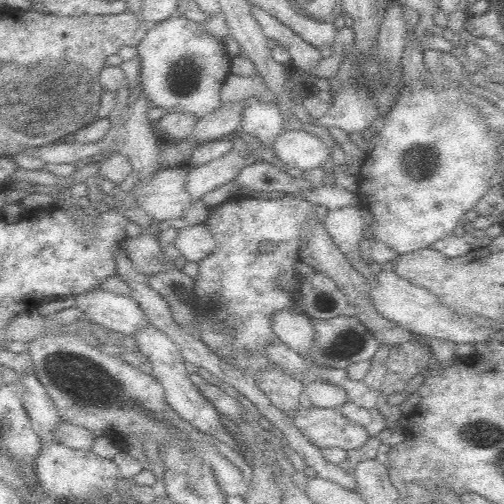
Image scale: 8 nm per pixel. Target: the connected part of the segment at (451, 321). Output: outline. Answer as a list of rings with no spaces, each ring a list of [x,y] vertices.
[[[381,270],[376,273],[375,279],[370,281],[370,286],[370,299],[378,314],[415,335],[436,336],[442,340],[462,344],[464,342],[486,342],[486,340],[494,338],[496,334],[494,328],[482,328],[482,326],[472,324],[470,320],[464,320],[458,313],[454,313],[454,311],[450,311],[450,308],[442,305],[440,298],[432,295],[430,290],[412,284],[398,276],[394,270]]]

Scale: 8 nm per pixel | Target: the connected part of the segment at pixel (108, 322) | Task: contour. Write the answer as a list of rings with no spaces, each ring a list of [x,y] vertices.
[[[102,288],[89,290],[86,294],[80,294],[75,299],[74,306],[78,311],[82,311],[83,319],[91,320],[103,328],[108,328],[119,334],[134,335],[143,329],[146,325],[150,325],[142,307],[128,296],[118,296],[108,292]]]

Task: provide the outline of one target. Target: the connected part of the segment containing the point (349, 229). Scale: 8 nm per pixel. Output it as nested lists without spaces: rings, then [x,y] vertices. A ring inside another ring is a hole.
[[[345,206],[332,210],[323,221],[326,231],[332,237],[334,244],[344,252],[348,258],[356,258],[362,256],[358,250],[358,244],[364,238],[368,229],[368,215],[364,210],[359,210],[358,207]]]

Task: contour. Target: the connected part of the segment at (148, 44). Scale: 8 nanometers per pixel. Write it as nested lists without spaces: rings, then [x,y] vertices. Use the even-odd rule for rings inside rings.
[[[182,9],[162,22],[150,25],[144,38],[137,44],[141,71],[140,92],[151,106],[165,112],[185,112],[198,118],[216,110],[221,102],[221,88],[231,73],[231,60],[222,49],[220,37],[206,33],[204,23],[198,24],[184,17]]]

